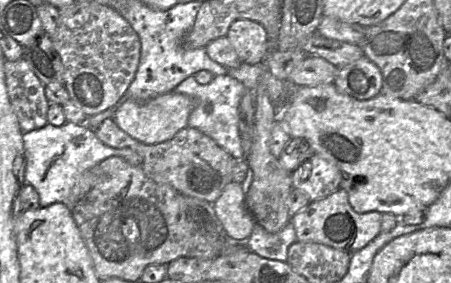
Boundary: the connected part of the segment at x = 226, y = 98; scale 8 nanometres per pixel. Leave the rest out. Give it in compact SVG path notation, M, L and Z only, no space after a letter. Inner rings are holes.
M216 75L207 84L199 84L194 76L189 76L180 82L173 90L176 93L185 94L195 99L196 106L190 112L187 126L196 128L208 137L212 138L216 144L235 159L245 159L240 131L239 131L239 105L247 88L237 79L225 75ZM212 105L212 111L206 113L205 106Z

